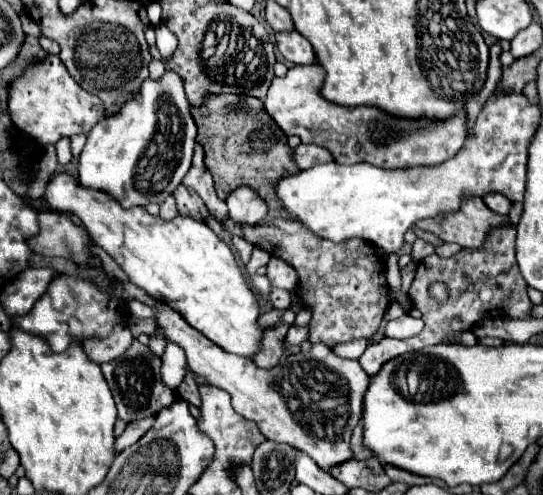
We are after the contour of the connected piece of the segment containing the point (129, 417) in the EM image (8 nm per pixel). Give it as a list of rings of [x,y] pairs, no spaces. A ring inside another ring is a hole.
[[[134,341],[120,359],[114,359],[112,363],[104,363],[100,367],[102,367],[104,379],[114,395],[114,401],[118,407],[118,417],[126,423],[156,415],[160,409],[168,407],[176,399],[174,391],[168,391],[168,387],[164,387],[164,381],[160,379],[160,359],[154,357],[152,351],[146,345],[142,345],[140,341]]]

